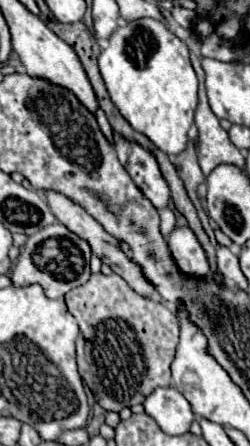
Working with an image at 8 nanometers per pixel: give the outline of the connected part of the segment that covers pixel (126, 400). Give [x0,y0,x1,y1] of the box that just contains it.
[66,272,180,412]

